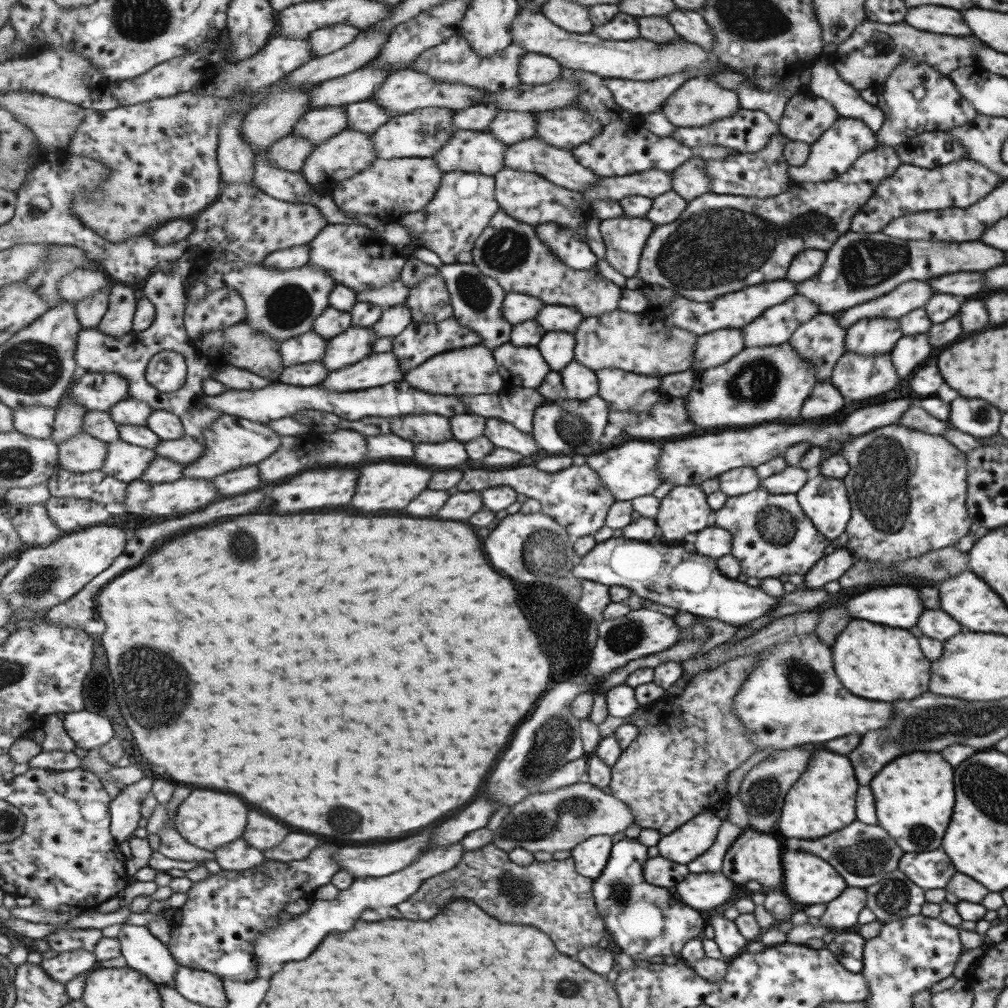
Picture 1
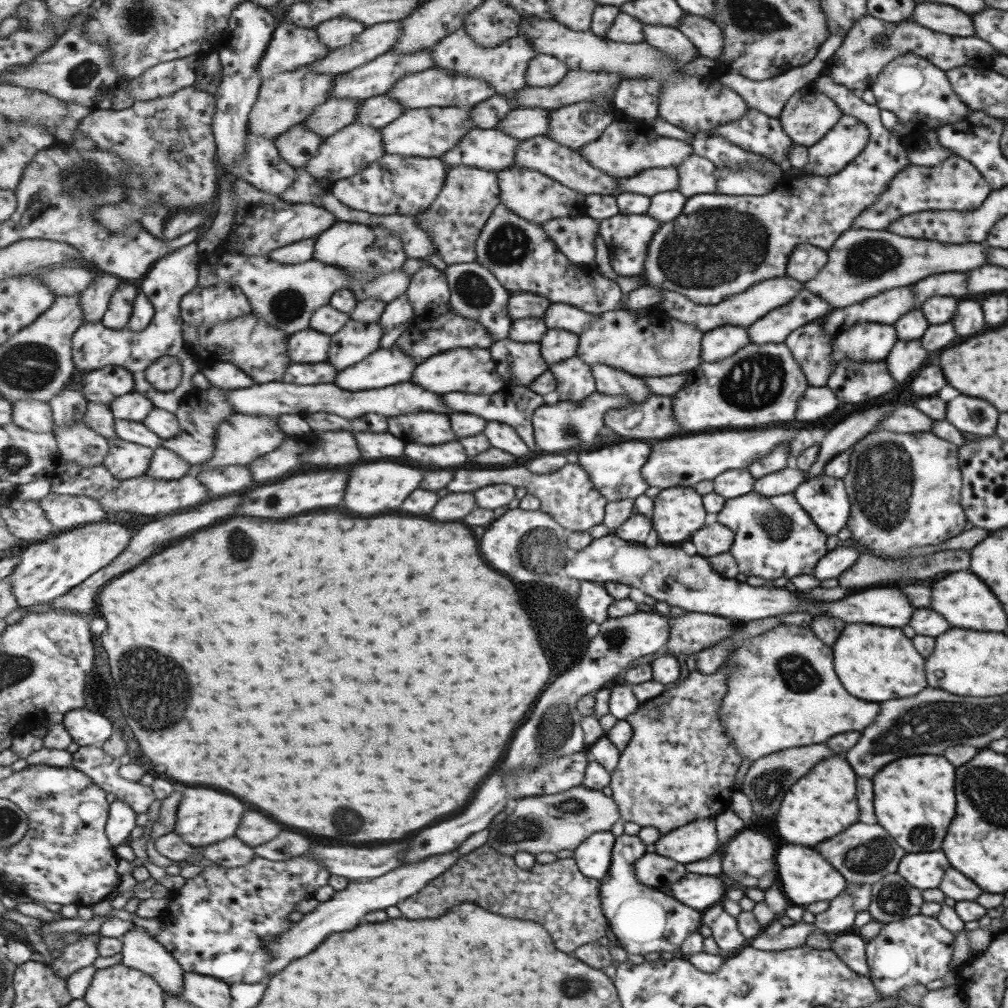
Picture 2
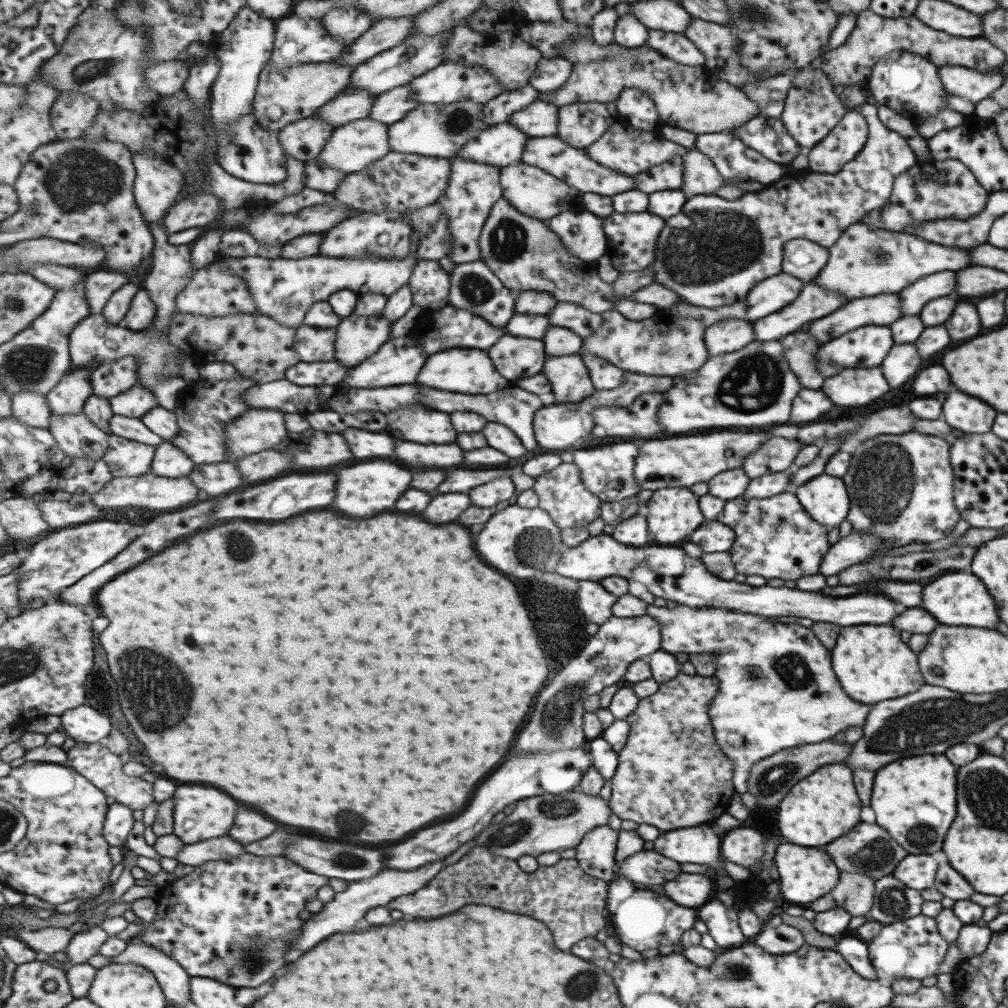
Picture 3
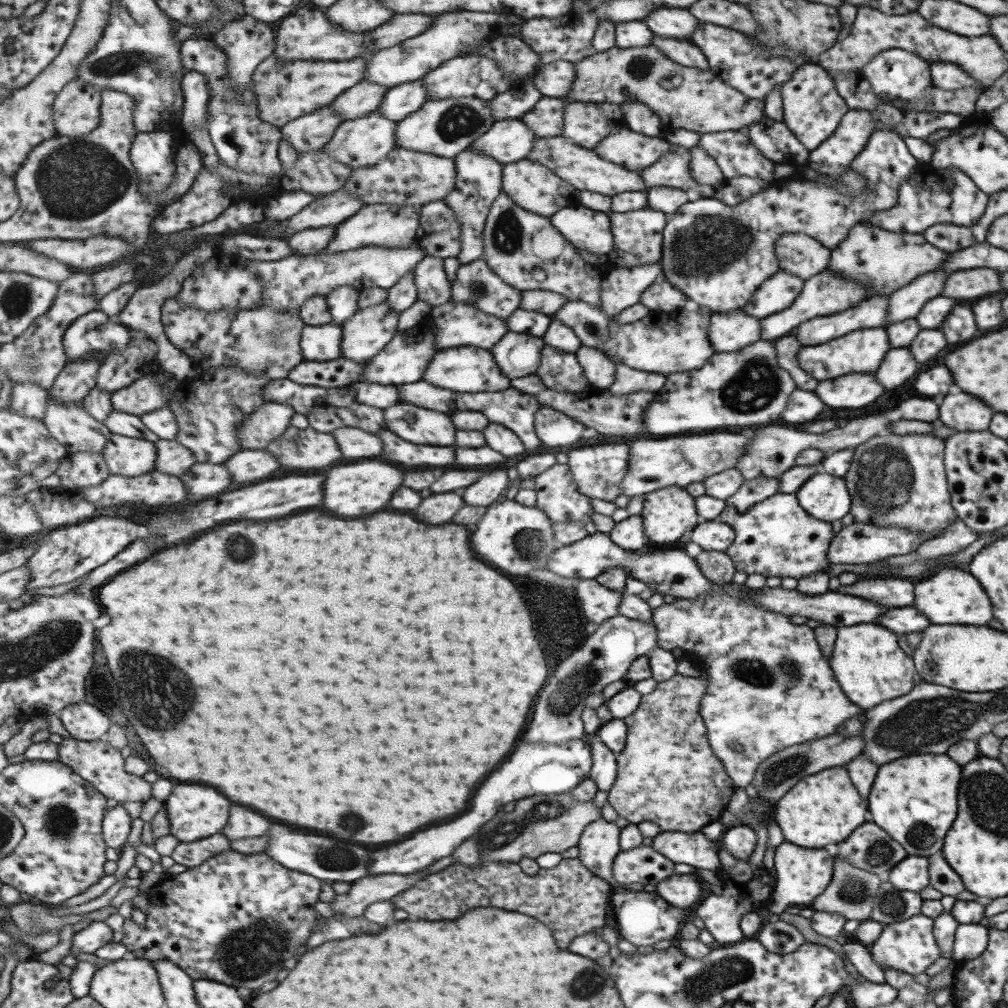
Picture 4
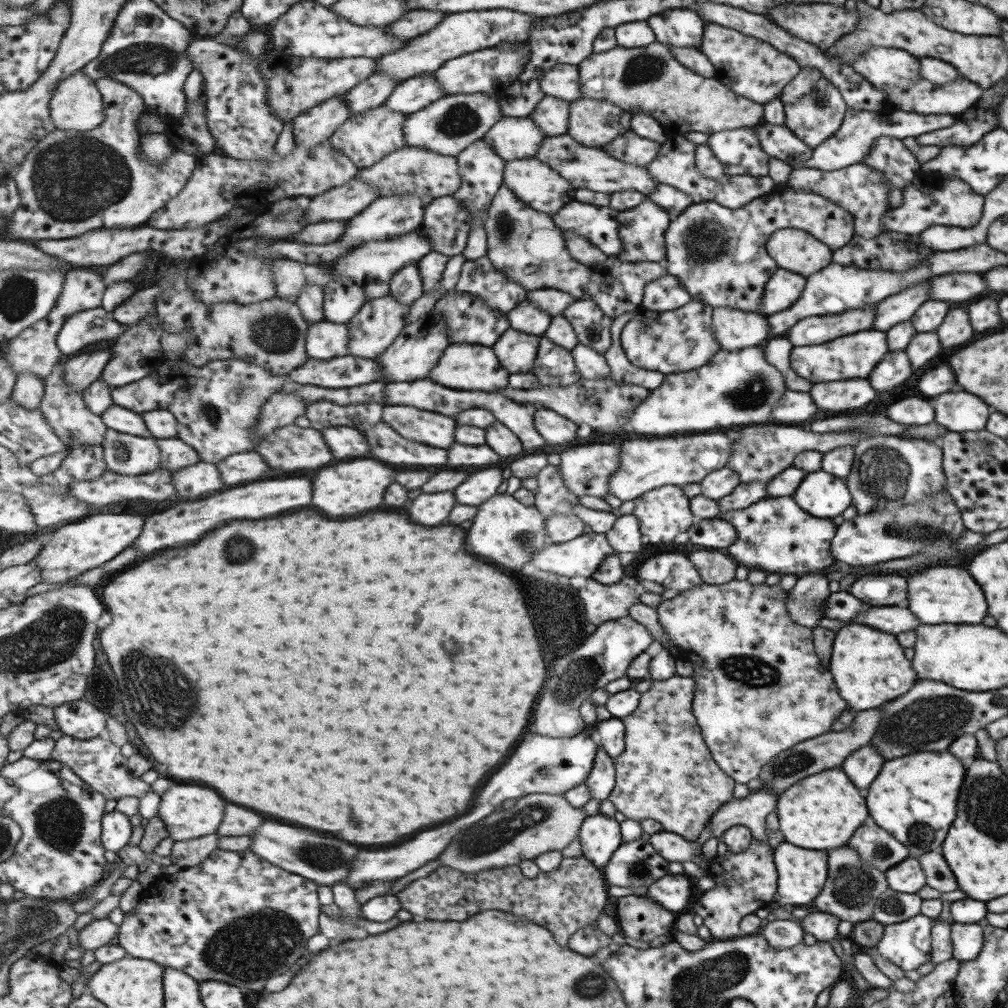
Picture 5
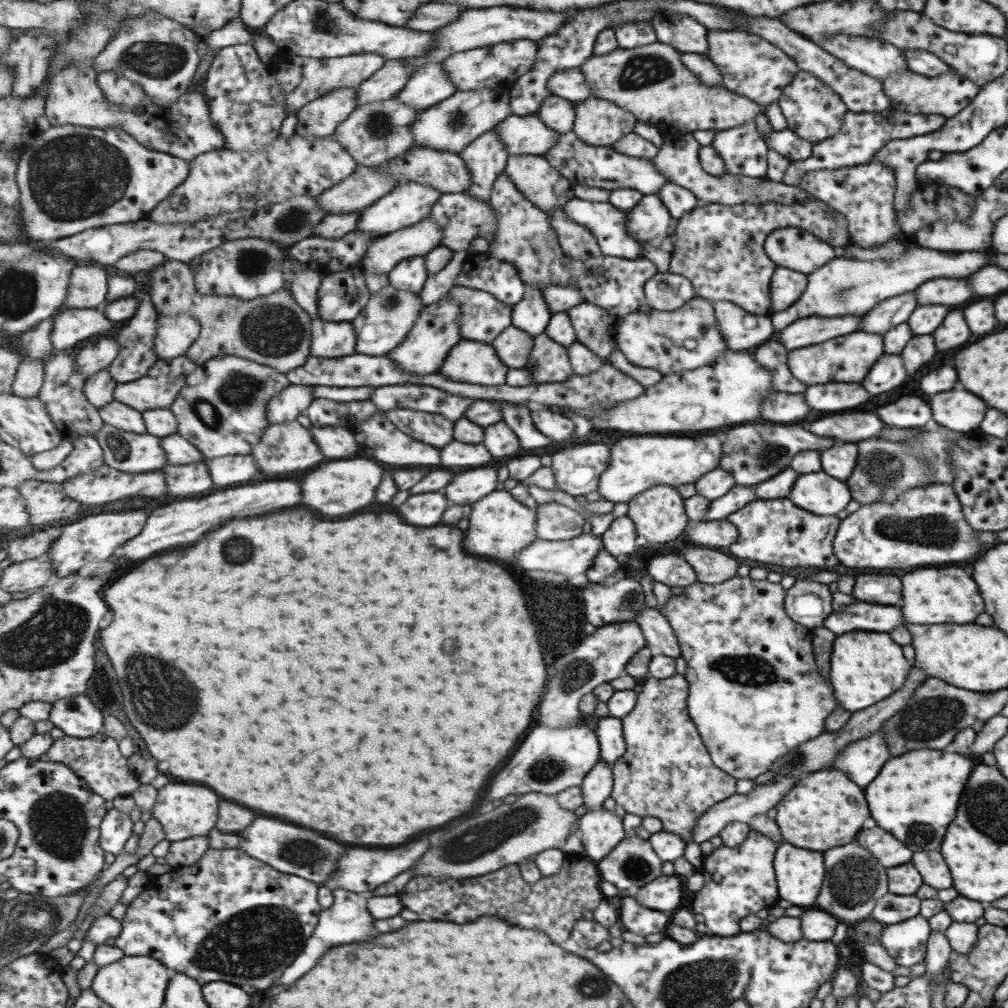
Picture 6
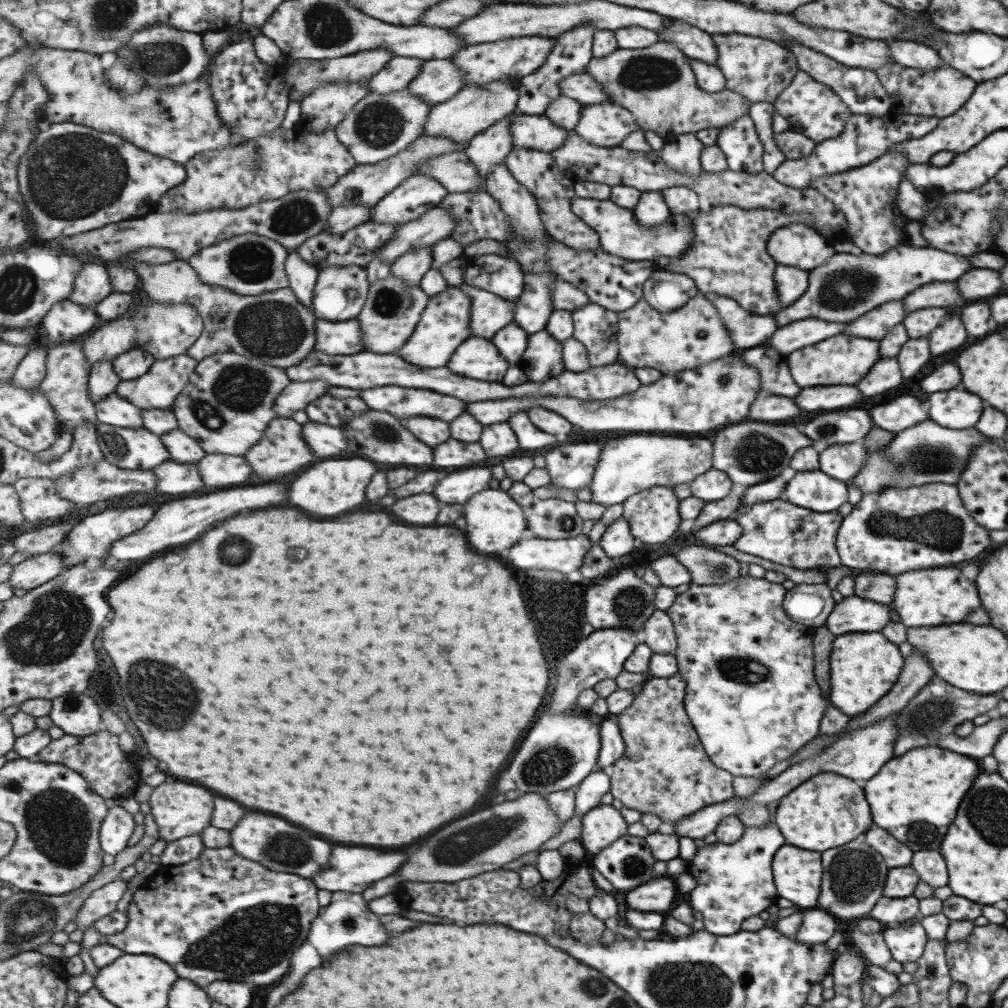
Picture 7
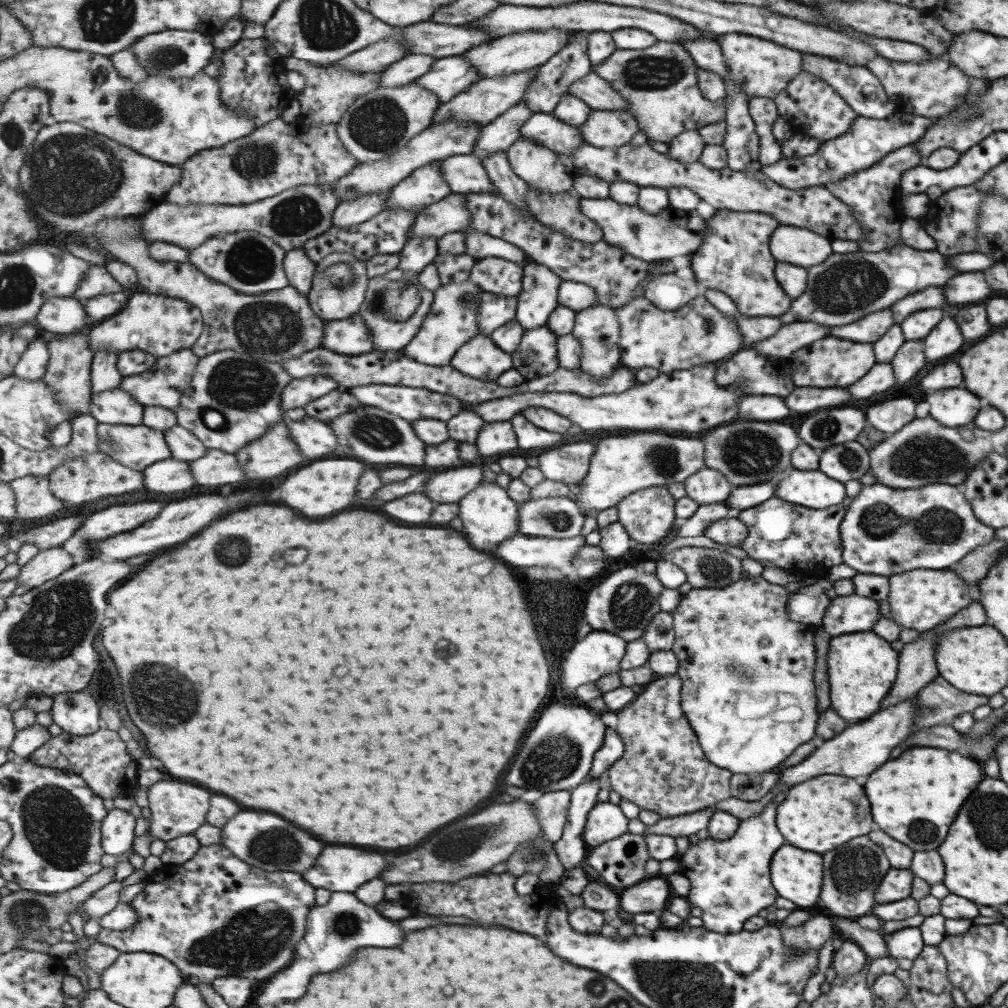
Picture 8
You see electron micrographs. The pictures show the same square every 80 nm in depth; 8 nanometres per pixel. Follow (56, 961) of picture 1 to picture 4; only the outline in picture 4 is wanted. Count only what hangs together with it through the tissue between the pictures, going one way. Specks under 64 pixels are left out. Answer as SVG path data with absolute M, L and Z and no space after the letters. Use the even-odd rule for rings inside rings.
M105 920L92 922L73 934L70 951L73 955L78 955L79 952L95 955L97 950L113 942L113 932Z

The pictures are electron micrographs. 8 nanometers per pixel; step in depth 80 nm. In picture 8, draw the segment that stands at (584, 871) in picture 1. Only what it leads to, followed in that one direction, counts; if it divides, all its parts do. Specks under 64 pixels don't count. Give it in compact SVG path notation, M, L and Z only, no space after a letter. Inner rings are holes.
M599 802L589 813L584 839L589 848L597 848L629 832L629 819L619 804Z

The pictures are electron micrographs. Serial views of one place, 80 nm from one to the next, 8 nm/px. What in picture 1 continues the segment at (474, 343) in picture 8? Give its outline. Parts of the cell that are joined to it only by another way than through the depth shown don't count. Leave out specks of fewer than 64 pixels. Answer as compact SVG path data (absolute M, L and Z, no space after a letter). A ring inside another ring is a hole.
M483 346L439 354L437 358L431 358L419 368L411 370L405 380L419 390L429 390L431 394L493 394L505 386L505 380L497 370L493 352Z

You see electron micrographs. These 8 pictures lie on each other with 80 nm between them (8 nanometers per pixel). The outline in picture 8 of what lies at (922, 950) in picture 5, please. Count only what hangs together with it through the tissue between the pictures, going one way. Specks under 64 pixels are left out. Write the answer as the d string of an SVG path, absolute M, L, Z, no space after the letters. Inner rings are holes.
M903 927L883 935L888 956L893 959L915 960L922 950L922 938L918 927Z

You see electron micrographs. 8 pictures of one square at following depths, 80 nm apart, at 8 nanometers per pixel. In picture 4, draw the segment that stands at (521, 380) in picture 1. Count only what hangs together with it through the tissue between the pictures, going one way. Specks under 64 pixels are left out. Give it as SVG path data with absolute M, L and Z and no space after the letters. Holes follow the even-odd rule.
M510 330L493 348L493 354L509 378L523 378L539 370L545 347L544 337Z

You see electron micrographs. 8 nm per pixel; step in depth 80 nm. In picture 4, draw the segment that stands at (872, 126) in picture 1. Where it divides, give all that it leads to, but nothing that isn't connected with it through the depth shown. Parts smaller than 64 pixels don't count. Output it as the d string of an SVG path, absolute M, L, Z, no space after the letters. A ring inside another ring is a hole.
M890 129L875 130L869 135L863 150L848 164L848 170L858 172L866 180L866 191L854 197L836 191L833 176L821 175L818 179L787 178L774 181L766 189L733 206L727 206L716 198L700 197L696 201L689 201L677 212L668 215L664 228L664 256L659 262L664 270L664 278L709 312L741 309L751 302L753 294L756 294L764 280L779 270L774 248L782 234L801 232L820 242L821 246L834 249L866 212L895 206L897 187L916 165L917 161L907 150L901 136Z

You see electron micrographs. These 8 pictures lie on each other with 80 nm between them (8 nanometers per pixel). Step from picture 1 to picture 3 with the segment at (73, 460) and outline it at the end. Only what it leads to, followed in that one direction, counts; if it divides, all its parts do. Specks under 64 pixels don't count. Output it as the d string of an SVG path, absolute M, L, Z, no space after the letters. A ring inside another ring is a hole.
M84 412L81 414L54 414L49 430L67 457L101 460L109 448L110 434L101 430Z

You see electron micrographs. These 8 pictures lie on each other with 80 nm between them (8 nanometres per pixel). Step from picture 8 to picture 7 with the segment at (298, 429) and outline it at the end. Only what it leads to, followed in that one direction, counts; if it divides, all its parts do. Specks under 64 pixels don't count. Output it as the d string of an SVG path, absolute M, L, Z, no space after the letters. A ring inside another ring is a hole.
M309 422L303 428L303 434L305 434L305 440L309 442L312 453L323 458L339 456L349 448L347 436L341 428L331 428L327 424Z

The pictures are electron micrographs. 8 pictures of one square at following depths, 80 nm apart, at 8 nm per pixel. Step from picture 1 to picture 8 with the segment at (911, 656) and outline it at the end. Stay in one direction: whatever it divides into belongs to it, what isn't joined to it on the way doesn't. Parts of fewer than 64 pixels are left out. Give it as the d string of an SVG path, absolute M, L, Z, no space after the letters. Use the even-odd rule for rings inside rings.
M853 632L831 637L827 654L826 667L829 683L831 708L843 720L865 720L879 708L879 698L887 694L897 672L897 655L884 638L874 632Z

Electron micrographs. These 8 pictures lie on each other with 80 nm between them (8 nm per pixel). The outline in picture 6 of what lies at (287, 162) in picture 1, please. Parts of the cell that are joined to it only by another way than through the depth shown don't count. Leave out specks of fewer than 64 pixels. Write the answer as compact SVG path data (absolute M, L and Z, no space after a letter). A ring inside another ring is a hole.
M336 88L298 110L296 134L306 139L326 138L358 107L357 88Z

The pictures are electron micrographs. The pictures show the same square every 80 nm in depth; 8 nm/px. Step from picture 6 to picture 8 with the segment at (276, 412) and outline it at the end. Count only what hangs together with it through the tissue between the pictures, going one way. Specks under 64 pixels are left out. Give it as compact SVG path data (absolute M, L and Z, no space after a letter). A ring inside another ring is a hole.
M311 376L305 380L293 380L289 383L289 388L284 390L282 405L285 411L306 407L315 398L321 398L323 394L329 394L331 390L337 388L339 384L329 376Z

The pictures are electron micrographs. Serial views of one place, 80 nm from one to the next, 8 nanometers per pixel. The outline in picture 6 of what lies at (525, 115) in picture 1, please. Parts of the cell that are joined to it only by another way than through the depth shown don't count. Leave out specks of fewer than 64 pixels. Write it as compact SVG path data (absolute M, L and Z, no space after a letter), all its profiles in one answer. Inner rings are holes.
M553 95L541 105L538 117L548 124L549 128L563 135L574 131L577 118L576 105L566 98Z

